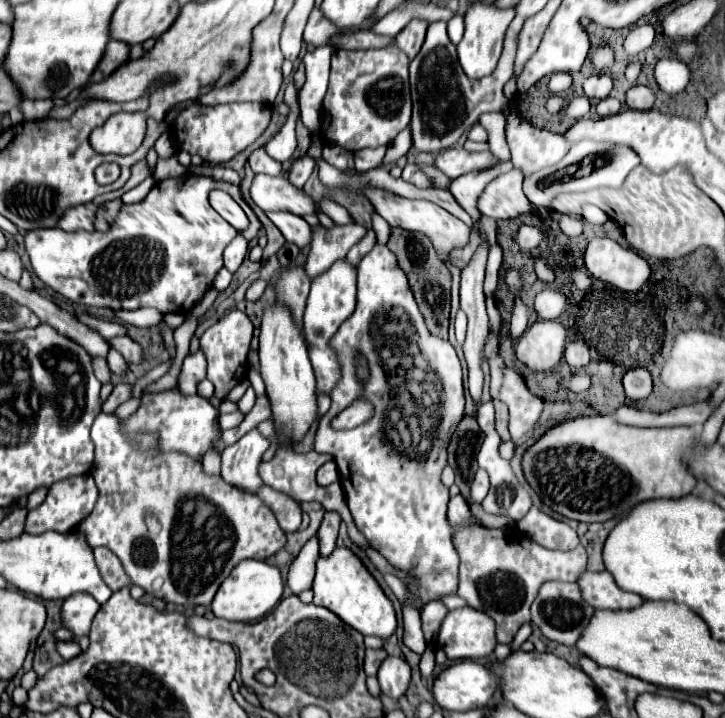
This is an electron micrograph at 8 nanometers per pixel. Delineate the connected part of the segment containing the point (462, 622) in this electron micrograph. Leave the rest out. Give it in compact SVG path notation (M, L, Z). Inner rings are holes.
M462 607L454 609L446 615L440 635L438 635L438 645L446 651L448 659L484 659L490 657L494 647L496 647L496 623L492 617L486 613L480 613L472 607Z

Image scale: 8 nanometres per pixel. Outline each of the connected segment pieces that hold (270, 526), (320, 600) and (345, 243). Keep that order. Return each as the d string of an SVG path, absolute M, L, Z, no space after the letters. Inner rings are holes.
M100 413L100 415L94 419L94 425L92 425L92 443L96 445L96 459L94 459L94 463L92 463L90 475L94 477L94 481L96 481L96 485L98 485L100 497L98 497L98 503L96 503L94 511L78 525L78 529L88 537L90 547L100 547L100 545L104 545L104 547L108 547L112 553L116 553L116 557L122 561L124 571L126 571L126 575L130 577L130 581L132 581L134 585L142 587L144 593L148 593L148 595L152 595L152 597L156 597L156 599L164 599L166 603L176 603L176 605L192 605L192 607L196 607L196 605L210 605L210 601L212 601L214 593L218 591L220 583L228 577L228 573L230 573L240 561L244 561L244 559L266 559L266 557L274 555L278 549L284 547L284 543L286 543L284 531L280 529L280 525L278 525L274 513L272 513L258 497L254 497L254 495L250 495L250 493L246 493L246 491L240 491L240 489L228 485L222 477L210 477L210 475L202 473L200 461L196 461L196 459L192 459L192 457L188 457L188 455L184 455L184 453L166 453L166 455L158 453L158 449L156 449L156 437L152 437L152 435L140 435L138 441L140 441L140 445L134 445L134 443L130 443L130 439L128 439L124 433L120 433L120 421L118 421L114 415ZM148 511L150 511L152 515L156 515L156 519L158 519L158 523L160 523L160 531L158 531L158 533L150 533L150 531L148 531L148 525L146 525L146 513L148 513Z
M336 547L328 557L318 557L312 591L316 605L330 609L362 635L378 635L388 639L396 631L396 613L392 601L384 595L378 581L364 567L360 557L348 547Z
M358 223L334 225L332 229L324 229L322 225L312 227L312 243L306 259L306 273L310 279L324 273L332 265L332 261L344 257L354 243L364 237L366 229Z

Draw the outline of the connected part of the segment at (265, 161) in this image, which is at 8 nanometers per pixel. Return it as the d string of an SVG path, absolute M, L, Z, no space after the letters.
M262 147L250 153L248 163L254 173L266 173L266 175L280 175L282 173L282 165L278 161L270 159L270 155Z

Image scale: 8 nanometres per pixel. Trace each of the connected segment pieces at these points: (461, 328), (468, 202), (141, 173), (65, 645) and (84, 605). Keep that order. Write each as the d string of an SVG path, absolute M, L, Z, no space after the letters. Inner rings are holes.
M459 310L455 318L455 335L458 343L463 344L466 339L468 319L464 311Z
M504 163L496 169L488 169L488 171L480 171L480 173L468 173L462 175L458 179L454 179L450 183L450 193L454 195L454 199L458 201L458 205L472 217L472 221L476 225L480 225L480 217L478 217L478 209L476 209L476 201L482 193L484 183L488 183L492 177L498 177L500 173L506 173L512 169L512 163Z
M142 159L142 161L138 161L138 163L134 163L134 165L132 165L132 175L130 175L130 179L126 181L126 185L124 185L122 189L118 189L118 191L112 191L112 193L110 193L110 195L112 195L112 199L116 199L116 197L124 195L128 189L136 187L136 185L138 185L138 183L142 183L142 179L146 179L146 177L150 177L150 169L148 169L146 159Z
M56 641L56 651L62 655L64 661L68 661L68 659L76 657L82 649L80 649L78 641Z
M74 593L62 605L62 619L68 629L76 633L76 637L86 635L90 631L90 623L94 613L100 609L96 599L90 593Z

